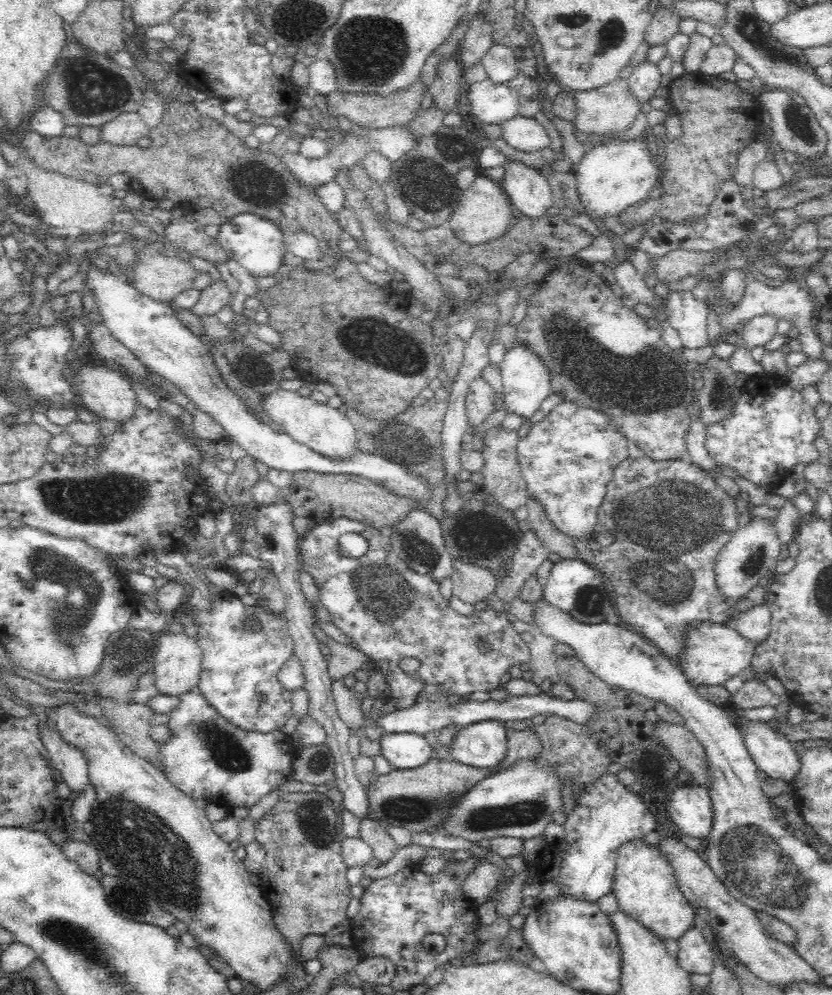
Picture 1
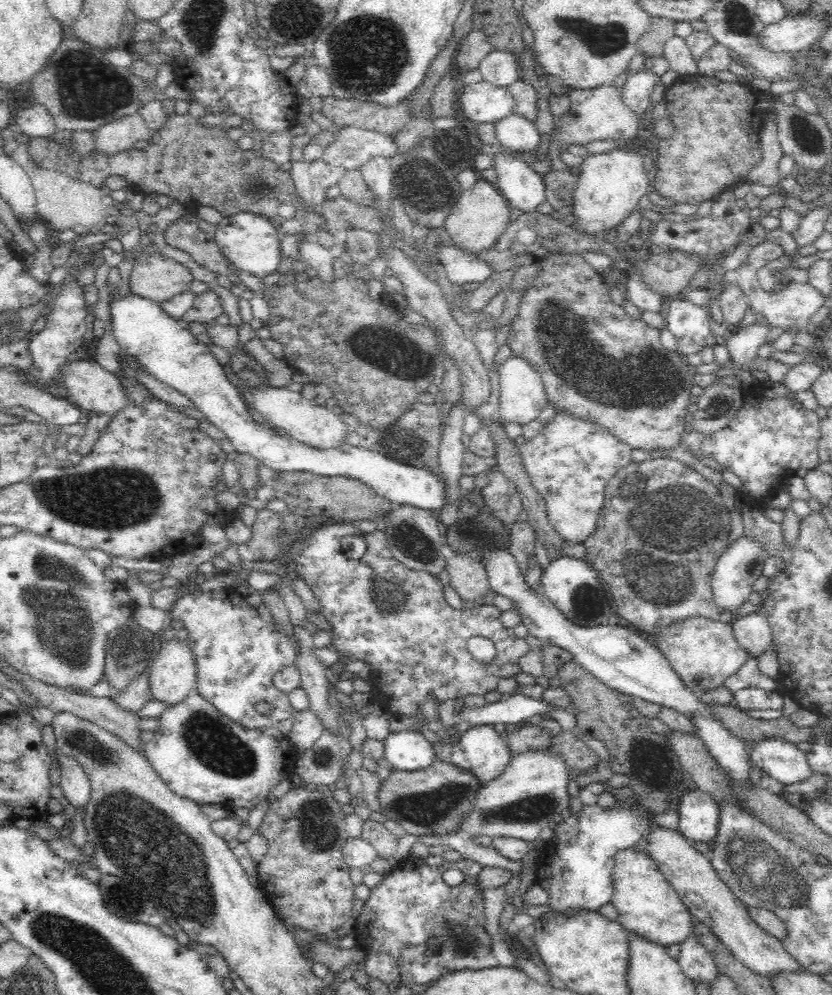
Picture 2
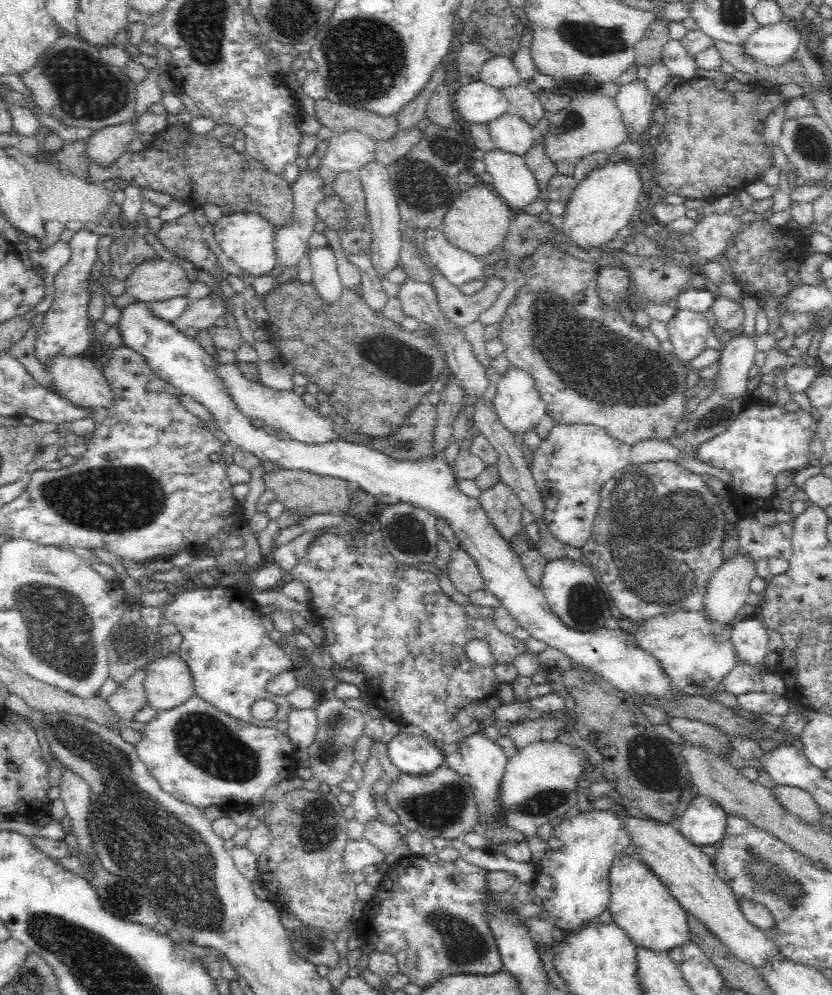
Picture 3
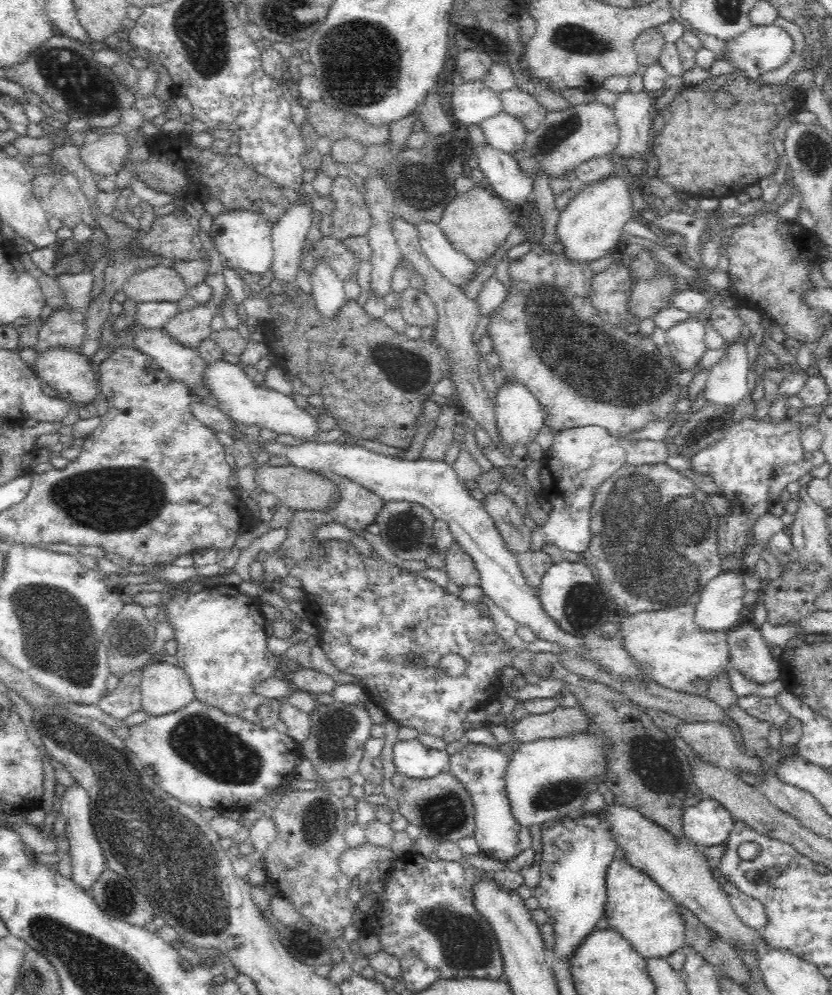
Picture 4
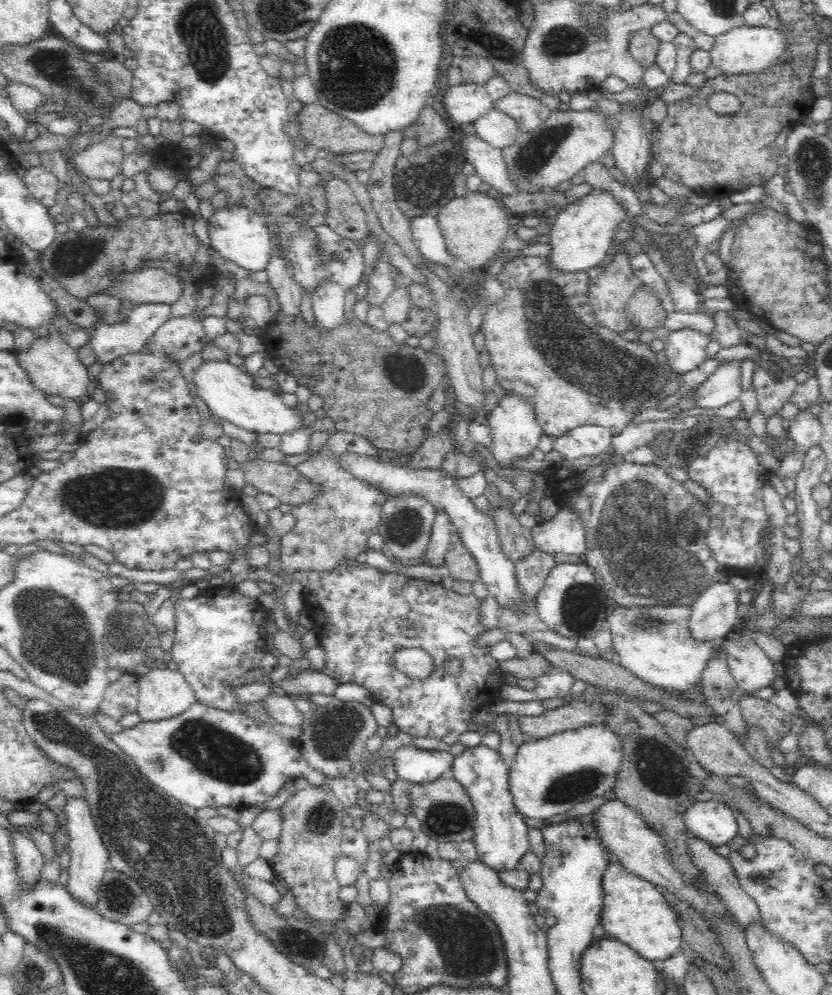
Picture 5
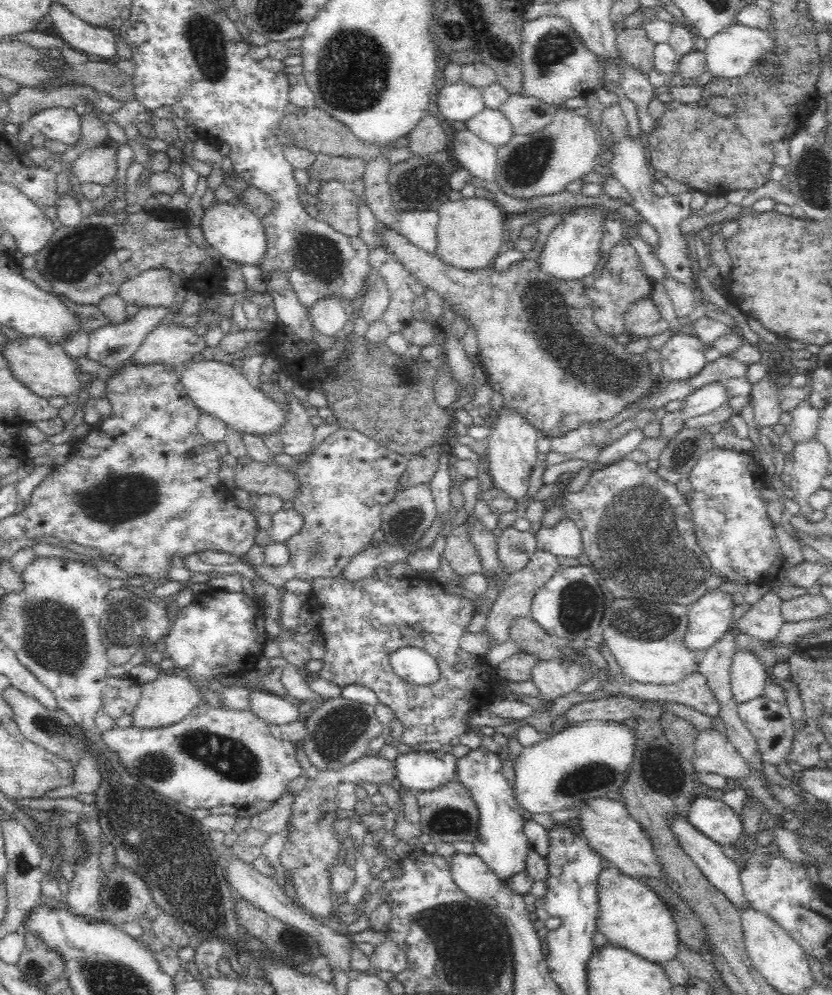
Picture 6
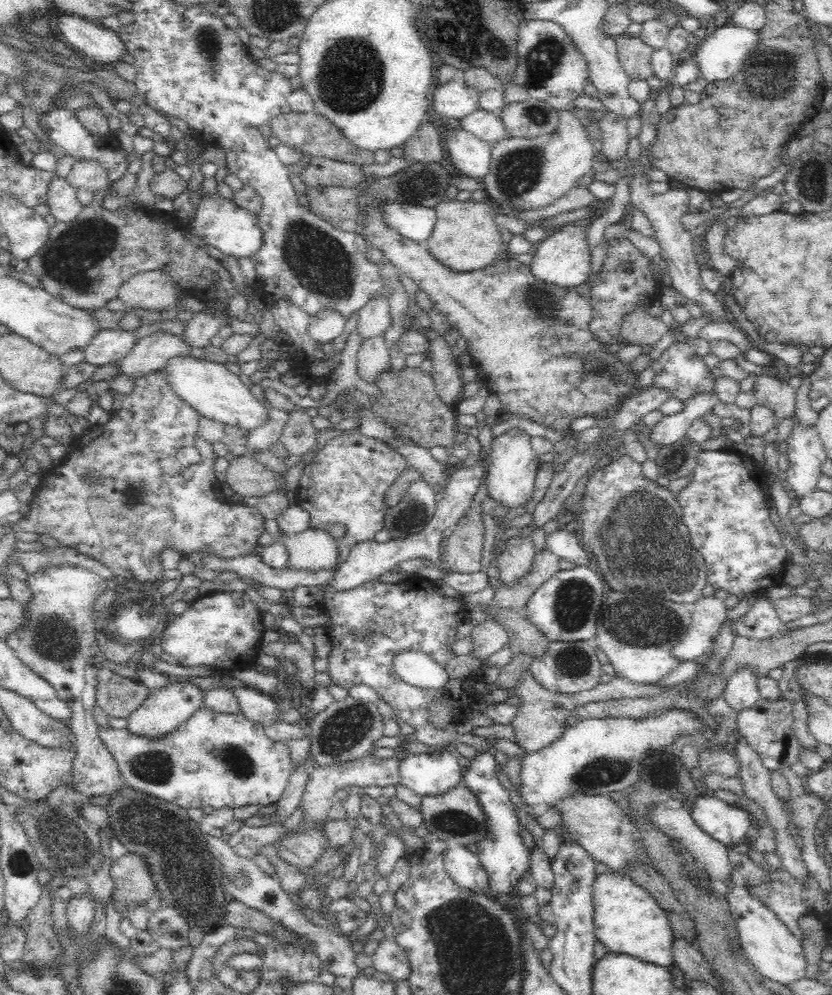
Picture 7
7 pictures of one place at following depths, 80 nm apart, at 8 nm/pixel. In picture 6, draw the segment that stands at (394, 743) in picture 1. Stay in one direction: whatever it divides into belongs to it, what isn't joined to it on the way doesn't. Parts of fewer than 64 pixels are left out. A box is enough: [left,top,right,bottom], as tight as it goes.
[393,749,457,792]

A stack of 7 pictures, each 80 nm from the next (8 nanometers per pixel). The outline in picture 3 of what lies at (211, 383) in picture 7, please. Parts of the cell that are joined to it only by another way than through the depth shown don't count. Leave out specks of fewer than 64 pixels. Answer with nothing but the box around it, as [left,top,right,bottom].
[217,363,338,445]

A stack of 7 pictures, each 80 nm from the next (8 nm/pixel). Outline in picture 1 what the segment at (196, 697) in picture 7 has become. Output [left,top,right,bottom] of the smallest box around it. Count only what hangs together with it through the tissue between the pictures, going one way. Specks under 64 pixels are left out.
[153,630,203,696]

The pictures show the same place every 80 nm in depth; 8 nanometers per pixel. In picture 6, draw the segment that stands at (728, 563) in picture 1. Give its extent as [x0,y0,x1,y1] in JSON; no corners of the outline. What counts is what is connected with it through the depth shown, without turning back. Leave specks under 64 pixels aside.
[684,589,734,654]

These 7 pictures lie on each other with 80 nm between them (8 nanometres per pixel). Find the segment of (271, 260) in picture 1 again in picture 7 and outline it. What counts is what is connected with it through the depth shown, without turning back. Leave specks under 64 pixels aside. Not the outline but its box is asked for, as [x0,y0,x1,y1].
[190,195,263,259]

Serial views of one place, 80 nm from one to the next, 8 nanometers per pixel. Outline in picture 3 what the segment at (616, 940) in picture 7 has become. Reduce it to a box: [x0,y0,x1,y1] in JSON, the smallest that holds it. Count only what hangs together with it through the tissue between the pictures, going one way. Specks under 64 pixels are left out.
[608,853,689,953]

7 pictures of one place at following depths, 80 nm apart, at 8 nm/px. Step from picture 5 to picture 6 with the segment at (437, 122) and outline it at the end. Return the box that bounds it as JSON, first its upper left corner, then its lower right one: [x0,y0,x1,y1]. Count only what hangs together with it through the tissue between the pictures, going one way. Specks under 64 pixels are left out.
[409,113,448,157]

